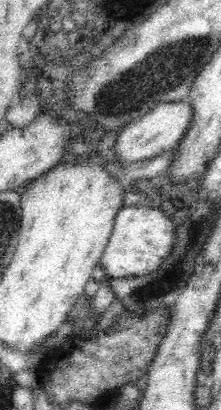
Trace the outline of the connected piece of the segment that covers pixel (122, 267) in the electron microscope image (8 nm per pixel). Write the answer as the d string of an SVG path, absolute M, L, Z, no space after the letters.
M139 205L123 206L118 210L114 221L114 228L99 260L100 266L108 276L107 279L144 276L157 271L175 247L178 225L156 208Z

